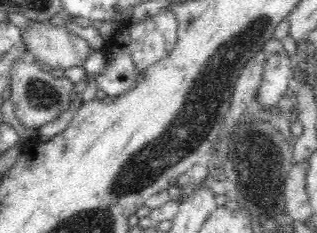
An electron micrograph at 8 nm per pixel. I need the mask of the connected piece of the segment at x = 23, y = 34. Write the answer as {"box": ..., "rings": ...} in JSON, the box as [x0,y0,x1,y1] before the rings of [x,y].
{"box":[20,21,92,71],"rings":[[[50,21],[28,22],[24,30],[20,30],[20,42],[24,43],[27,59],[34,60],[39,65],[47,65],[52,70],[66,71],[72,67],[82,67],[84,60],[92,51],[92,48],[80,36],[72,34],[65,26],[54,25]]]}

